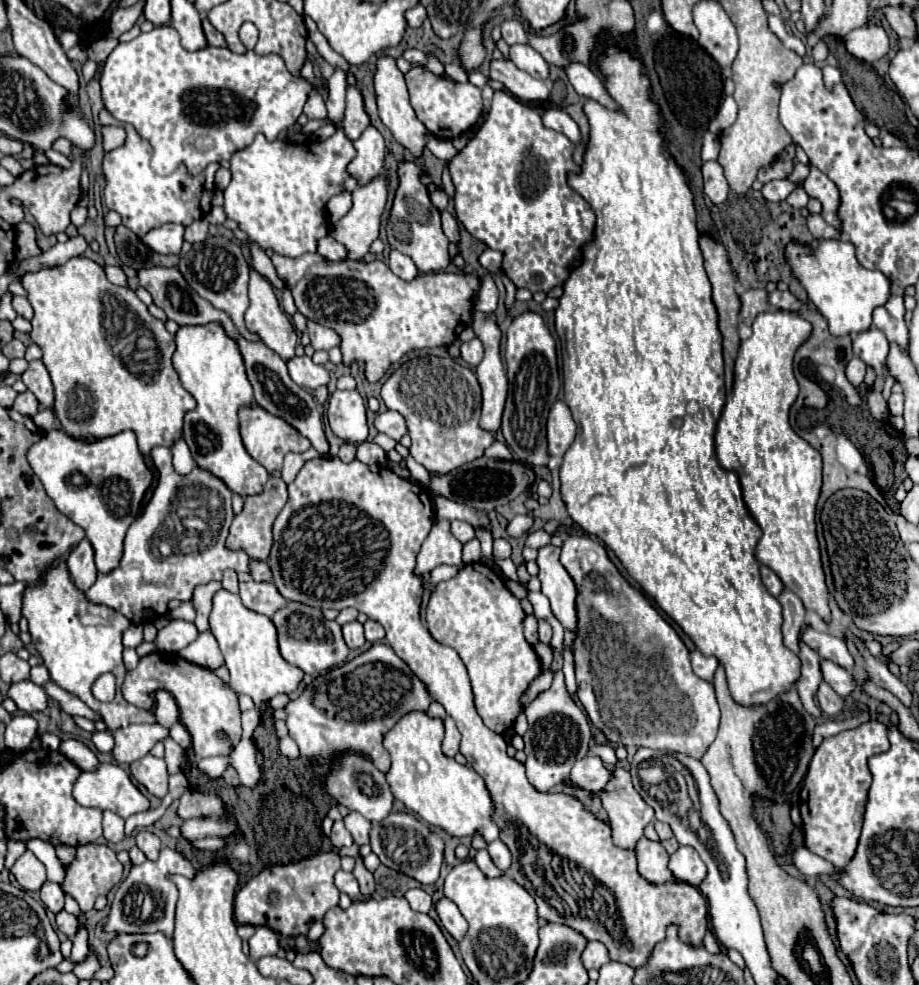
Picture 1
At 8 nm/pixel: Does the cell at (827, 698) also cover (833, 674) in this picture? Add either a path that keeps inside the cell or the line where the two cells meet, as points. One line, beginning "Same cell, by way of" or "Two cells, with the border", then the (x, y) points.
Two cells, with the border (823, 681), (827, 682), (832, 687), (832, 690), (836, 692), (836, 694), (839, 694), (841, 697), (845, 697)

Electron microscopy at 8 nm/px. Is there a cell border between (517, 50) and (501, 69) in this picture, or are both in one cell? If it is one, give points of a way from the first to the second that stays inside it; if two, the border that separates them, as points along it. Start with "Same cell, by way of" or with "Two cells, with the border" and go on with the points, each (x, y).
Two cells, with the border (508, 58), (520, 70), (528, 72), (528, 74), (538, 78), (538, 80), (548, 82)

